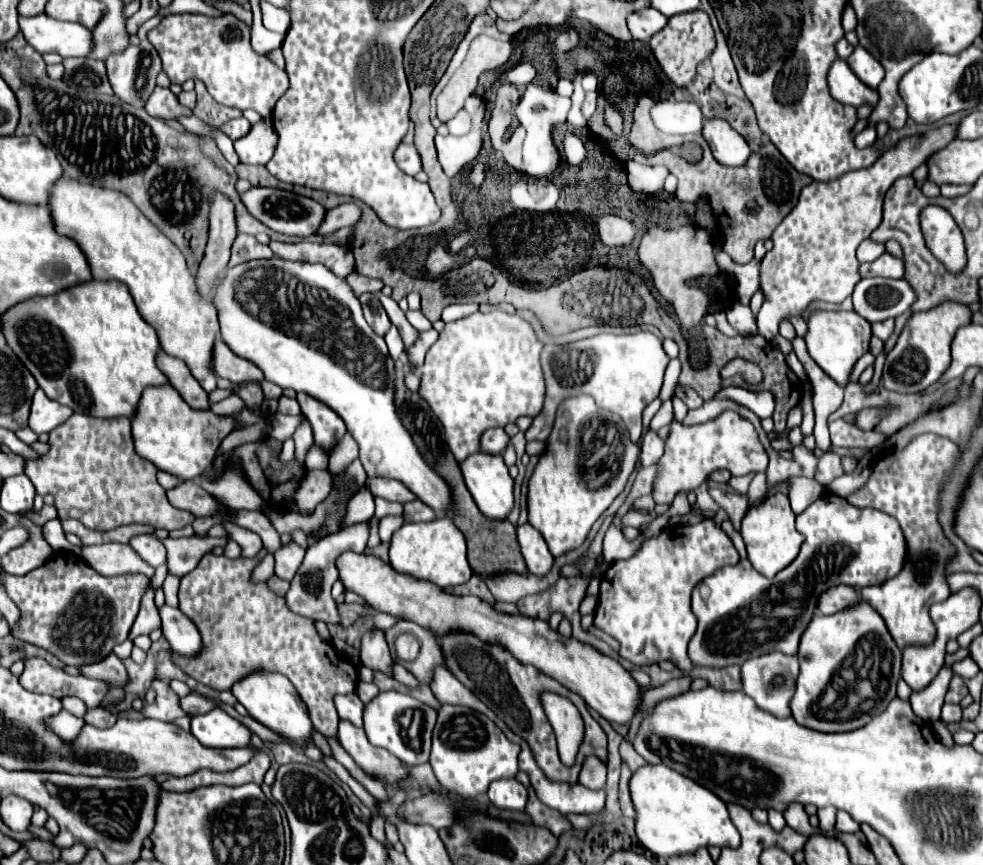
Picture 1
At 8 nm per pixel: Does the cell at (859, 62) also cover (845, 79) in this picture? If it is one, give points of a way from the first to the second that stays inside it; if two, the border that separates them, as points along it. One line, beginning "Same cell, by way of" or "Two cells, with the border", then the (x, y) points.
Two cells, with the border (846, 61), (854, 75), (862, 83), (872, 87), (872, 89), (877, 89)

